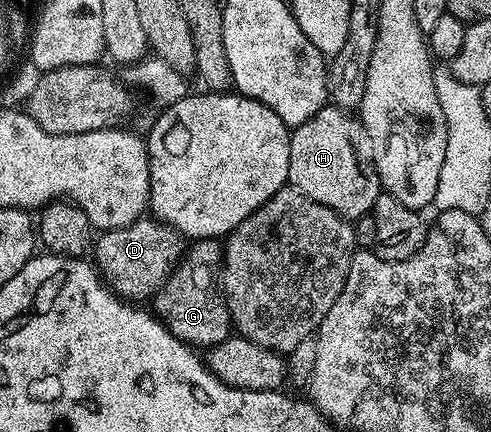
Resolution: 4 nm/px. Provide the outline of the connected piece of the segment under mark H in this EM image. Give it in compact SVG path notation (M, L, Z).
M326 105L305 123L294 126L289 147L288 184L309 198L310 201L321 203L350 221L370 214L381 192L379 176L376 174L374 164L369 161L365 161L363 164L359 161L355 147L355 136L358 138L361 132L362 125L350 112L332 105Z

